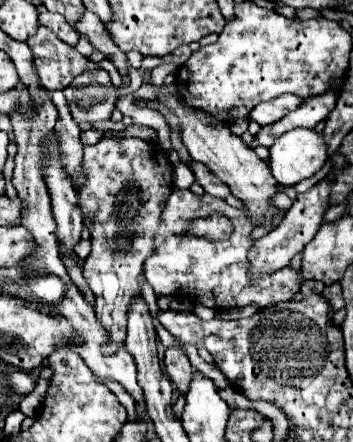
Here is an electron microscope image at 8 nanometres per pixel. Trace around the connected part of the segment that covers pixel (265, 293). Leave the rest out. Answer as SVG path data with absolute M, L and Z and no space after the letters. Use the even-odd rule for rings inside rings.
M175 188L175 192L169 196L161 216L161 224L159 230L157 230L157 236L155 236L155 252L153 252L151 260L145 262L145 278L153 286L153 292L155 292L157 298L159 296L177 296L177 298L185 298L191 304L203 304L203 306L213 308L213 310L215 308L241 308L241 306L249 306L249 304L255 304L257 308L267 308L267 306L273 306L277 302L283 302L283 300L293 300L293 296L301 290L301 282L303 282L301 270L295 270L289 264L289 266L281 268L279 272L263 276L261 280L251 280L251 264L249 264L247 256L249 256L249 250L253 248L253 242L255 242L251 238L251 232L253 232L255 224L245 214L241 214L241 212L231 214L229 210L233 210L233 208L227 206L225 200L213 198L209 194L199 196L191 190ZM214 213L225 214L225 216L231 218L233 234L231 234L229 240L207 242L207 240L193 238L193 236L187 234L191 220L207 218Z

